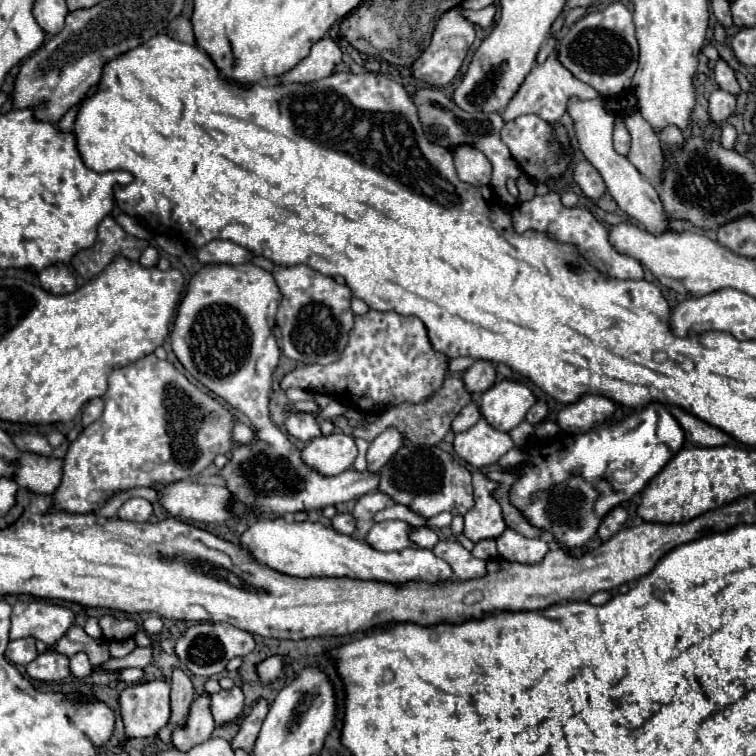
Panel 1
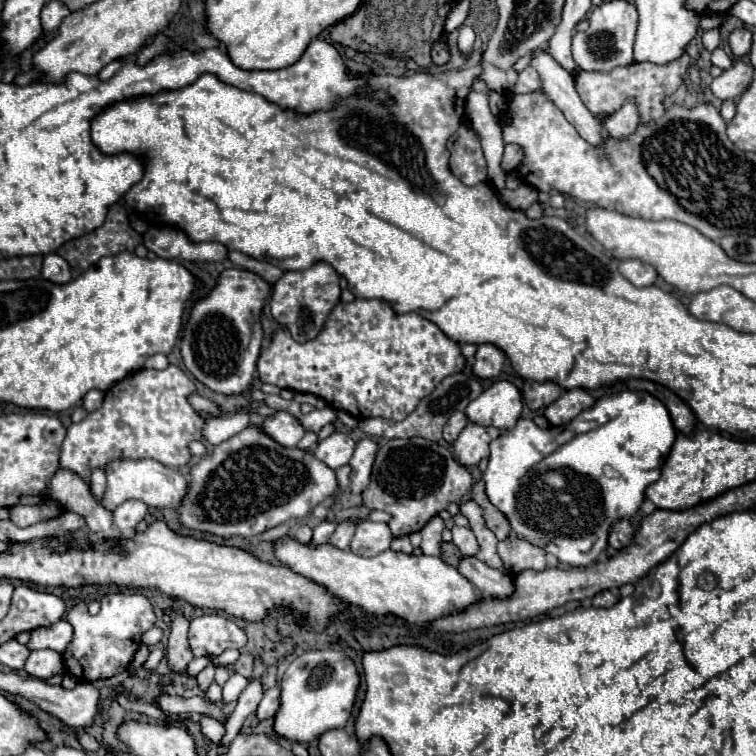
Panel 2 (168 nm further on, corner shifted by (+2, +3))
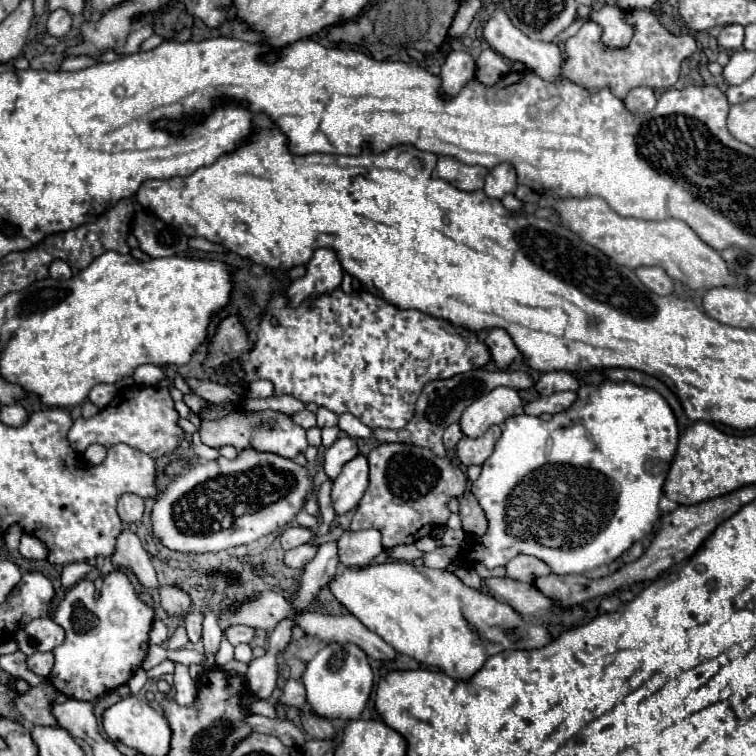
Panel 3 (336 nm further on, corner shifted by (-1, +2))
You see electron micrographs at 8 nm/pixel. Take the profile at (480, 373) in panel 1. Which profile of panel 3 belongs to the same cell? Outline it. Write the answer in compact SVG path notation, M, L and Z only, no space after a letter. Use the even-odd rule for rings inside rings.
M491 329L489 335L487 335L487 339L485 339L485 345L489 347L491 359L493 359L493 363L499 369L509 367L511 361L519 355L519 349L515 347L513 339L507 335L505 329Z

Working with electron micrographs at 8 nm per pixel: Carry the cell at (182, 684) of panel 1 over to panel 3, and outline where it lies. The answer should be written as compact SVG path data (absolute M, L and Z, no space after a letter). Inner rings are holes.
M161 587L159 597L161 597L161 607L169 617L177 617L183 623L185 613L191 613L191 599L185 591L177 587Z

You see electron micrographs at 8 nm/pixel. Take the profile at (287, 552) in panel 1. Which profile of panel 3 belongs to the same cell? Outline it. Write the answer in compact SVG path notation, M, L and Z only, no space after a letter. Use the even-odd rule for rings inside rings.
M389 561L367 567L343 567L333 581L329 581L329 591L335 599L355 615L367 629L375 631L385 643L395 651L409 655L425 665L435 665L453 679L469 679L487 657L507 651L507 649L539 649L551 641L551 635L543 625L533 625L523 621L509 605L497 601L489 593L481 593L463 585L453 573L445 569L429 569L425 565L417 567L405 561Z

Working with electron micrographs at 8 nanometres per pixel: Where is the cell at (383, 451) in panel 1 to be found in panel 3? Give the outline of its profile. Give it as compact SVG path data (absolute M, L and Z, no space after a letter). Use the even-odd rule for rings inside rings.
M359 453L353 461L345 463L345 469L333 483L333 507L337 515L347 513L349 509L357 507L365 489L369 485L369 461L363 453Z

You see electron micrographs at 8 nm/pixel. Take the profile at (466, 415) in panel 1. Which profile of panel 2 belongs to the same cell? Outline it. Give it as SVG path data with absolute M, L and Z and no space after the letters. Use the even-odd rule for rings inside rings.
M454 412L454 416L450 416L450 420L446 422L446 426L444 426L444 440L448 442L448 444L452 444L456 438L458 438L458 434L462 432L462 428L468 424L468 418L466 418L466 414L464 412Z

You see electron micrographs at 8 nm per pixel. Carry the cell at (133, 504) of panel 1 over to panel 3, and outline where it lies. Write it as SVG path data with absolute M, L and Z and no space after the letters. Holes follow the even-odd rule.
M125 493L125 495L119 497L117 511L119 511L119 517L121 517L123 525L129 525L129 523L141 521L143 511L145 511L145 505L143 505L143 499L141 497L131 495L131 493Z

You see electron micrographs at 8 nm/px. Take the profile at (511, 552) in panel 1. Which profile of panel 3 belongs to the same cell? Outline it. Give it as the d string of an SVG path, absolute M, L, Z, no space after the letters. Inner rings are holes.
M517 555L507 565L507 577L515 579L515 581L525 581L525 583L533 583L535 577L549 575L549 573L551 573L551 569L547 563L543 563L537 557L529 557L529 555Z

